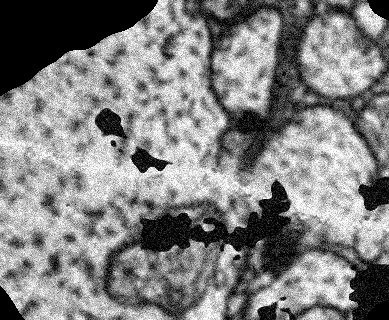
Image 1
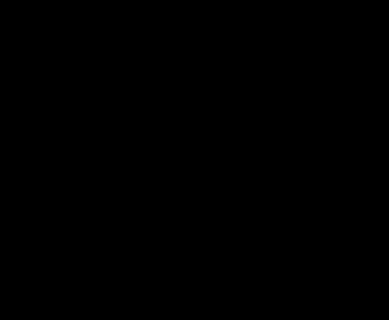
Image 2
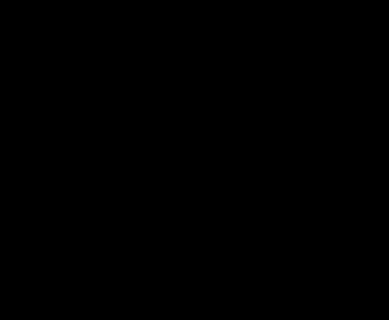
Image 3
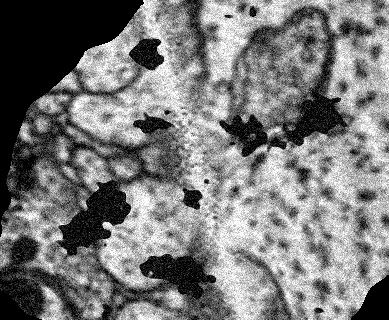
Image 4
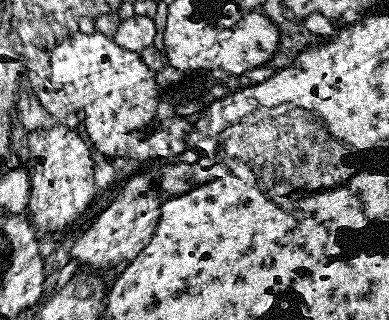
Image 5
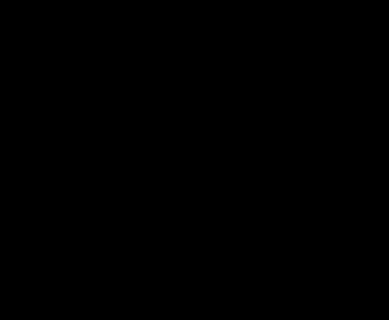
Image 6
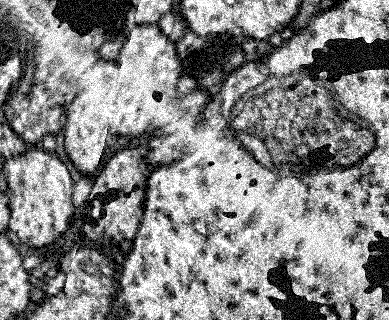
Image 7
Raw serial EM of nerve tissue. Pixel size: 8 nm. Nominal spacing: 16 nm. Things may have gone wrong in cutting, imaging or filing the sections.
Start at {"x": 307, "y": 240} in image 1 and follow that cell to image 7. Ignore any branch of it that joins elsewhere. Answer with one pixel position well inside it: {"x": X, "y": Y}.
{"x": 202, "y": 56}

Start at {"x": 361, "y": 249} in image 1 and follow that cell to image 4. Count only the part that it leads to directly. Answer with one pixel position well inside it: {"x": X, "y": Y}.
{"x": 92, "y": 168}

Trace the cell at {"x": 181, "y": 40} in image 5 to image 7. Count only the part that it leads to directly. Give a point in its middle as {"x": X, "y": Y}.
{"x": 213, "y": 3}

